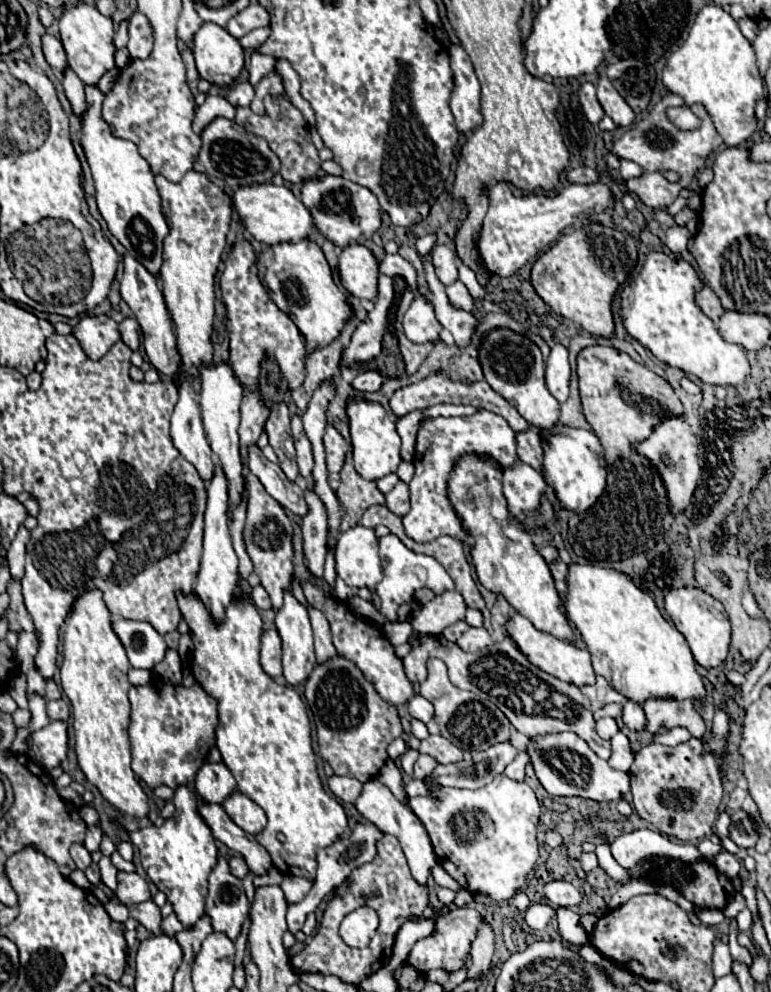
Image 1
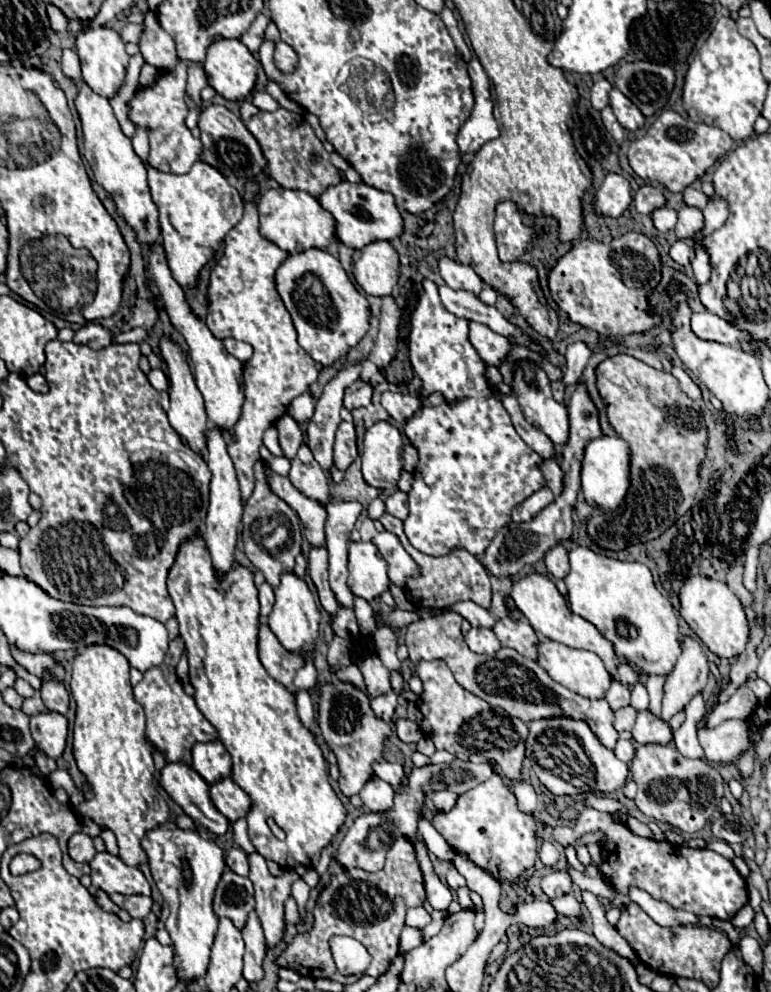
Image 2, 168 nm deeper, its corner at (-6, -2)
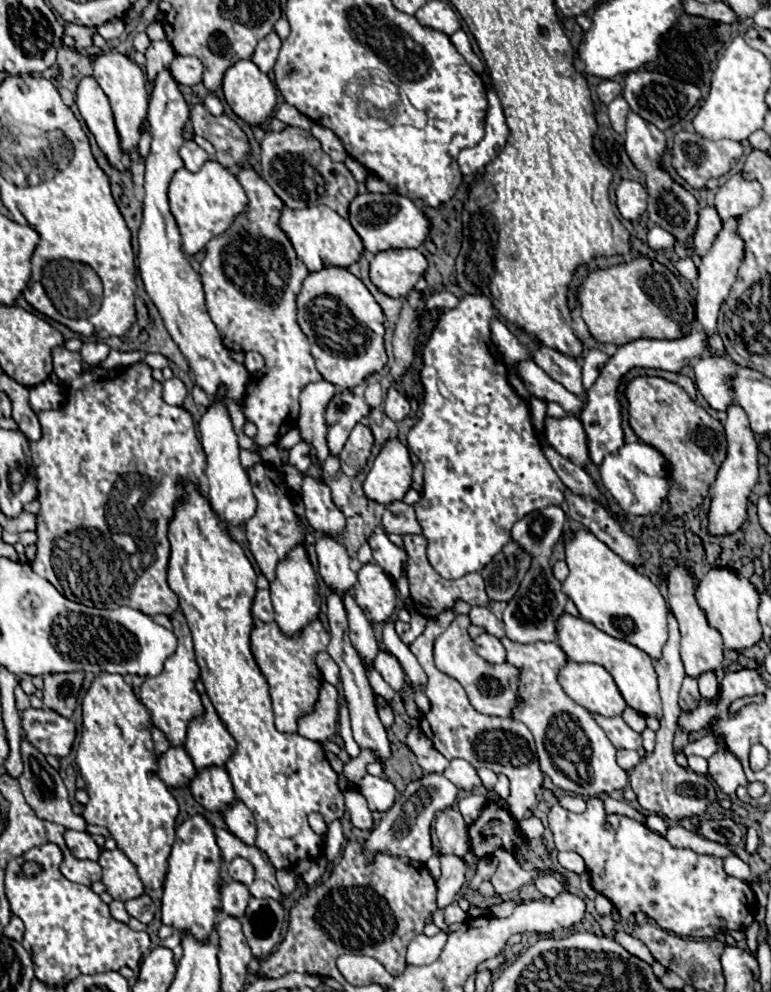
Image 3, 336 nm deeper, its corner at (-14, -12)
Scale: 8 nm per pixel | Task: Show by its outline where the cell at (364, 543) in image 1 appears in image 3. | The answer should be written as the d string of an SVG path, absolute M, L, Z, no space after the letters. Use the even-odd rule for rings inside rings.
M374 563L362 565L358 571L358 587L354 599L372 623L390 619L396 607L396 587L392 579Z

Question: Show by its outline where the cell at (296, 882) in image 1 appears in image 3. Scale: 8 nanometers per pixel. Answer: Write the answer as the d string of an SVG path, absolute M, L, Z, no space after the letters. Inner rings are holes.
M340 820L333 821L328 827L324 855L332 864L340 855L346 838L344 837Z

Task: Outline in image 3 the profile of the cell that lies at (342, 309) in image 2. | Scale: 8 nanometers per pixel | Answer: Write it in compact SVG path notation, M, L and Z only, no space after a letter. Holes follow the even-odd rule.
M324 267L322 271L310 273L298 295L298 325L312 345L316 369L326 381L342 389L352 389L372 373L384 369L384 321L386 317L382 307L376 303L366 285L350 271L340 267ZM318 297L334 299L336 305L314 303ZM340 305L344 305L348 311L340 311ZM328 315L334 319L346 319L348 323L328 323Z

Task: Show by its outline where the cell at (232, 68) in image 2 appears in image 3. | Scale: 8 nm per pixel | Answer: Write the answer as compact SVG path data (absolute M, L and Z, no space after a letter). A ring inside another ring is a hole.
M250 59L238 61L224 75L224 97L248 125L262 125L276 107L276 87Z

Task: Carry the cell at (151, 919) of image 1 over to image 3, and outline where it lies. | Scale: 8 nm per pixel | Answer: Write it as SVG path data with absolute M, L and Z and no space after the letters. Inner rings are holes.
M140 895L136 899L126 901L126 911L142 923L150 923L154 919L154 909L156 907L148 895Z

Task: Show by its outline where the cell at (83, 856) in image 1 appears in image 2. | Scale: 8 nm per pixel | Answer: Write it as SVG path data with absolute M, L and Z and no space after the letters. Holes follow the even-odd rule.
M74 833L68 841L68 853L78 863L90 863L96 855L96 849L92 845L92 839L84 833Z

